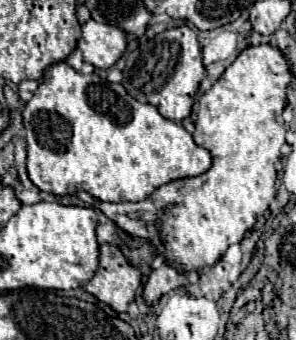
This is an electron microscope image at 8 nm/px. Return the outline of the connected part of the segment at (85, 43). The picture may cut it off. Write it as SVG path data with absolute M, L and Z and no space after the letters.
M90 19L82 25L82 39L78 41L78 47L84 55L84 61L92 63L98 69L110 69L124 55L126 43L126 31L116 25Z

